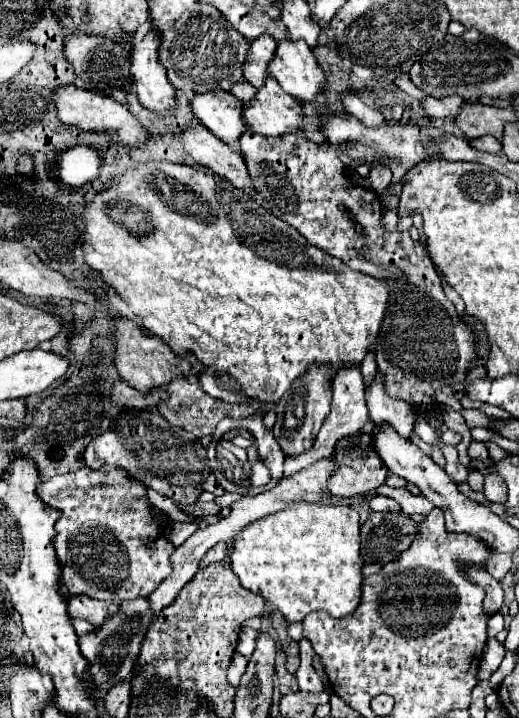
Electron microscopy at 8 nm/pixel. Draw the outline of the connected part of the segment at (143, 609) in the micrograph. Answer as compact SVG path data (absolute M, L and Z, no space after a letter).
M135 598L135 602L123 602L121 612L107 622L107 626L101 626L97 634L79 638L81 654L91 664L91 680L95 688L101 688L105 682L113 686L113 682L119 682L129 676L141 648L141 640L145 638L145 632L151 624L151 610L147 610L147 598Z

